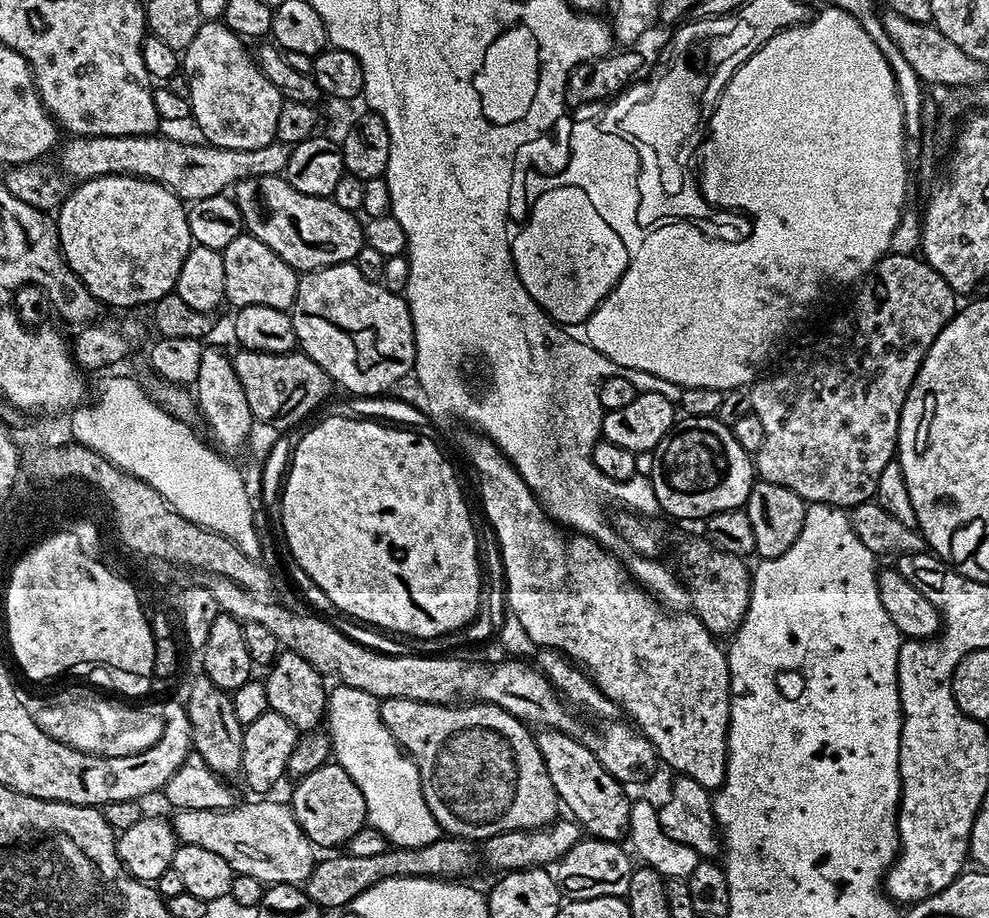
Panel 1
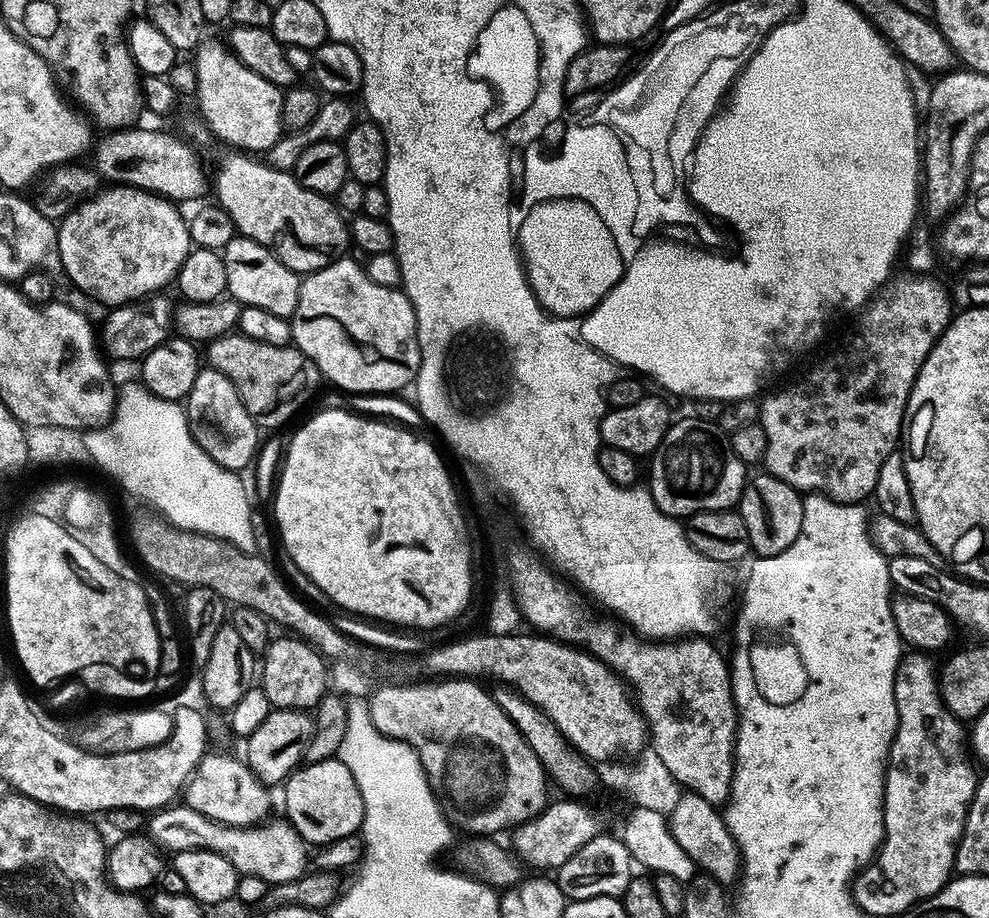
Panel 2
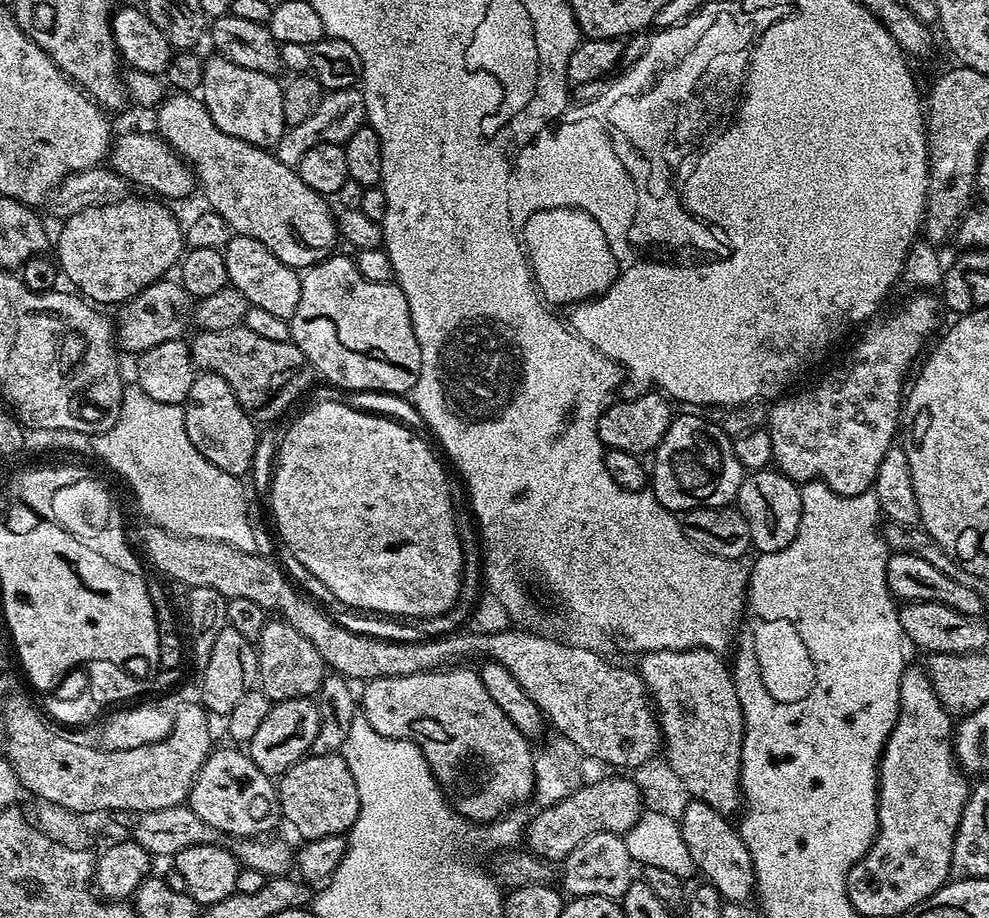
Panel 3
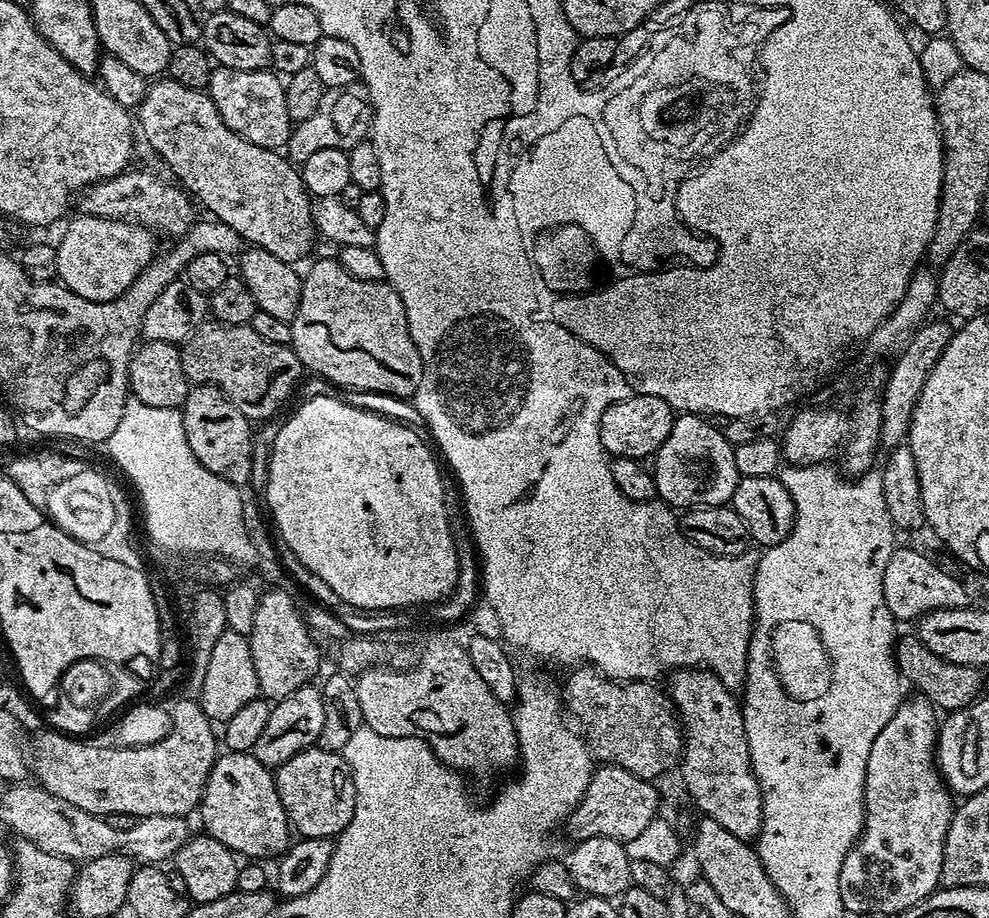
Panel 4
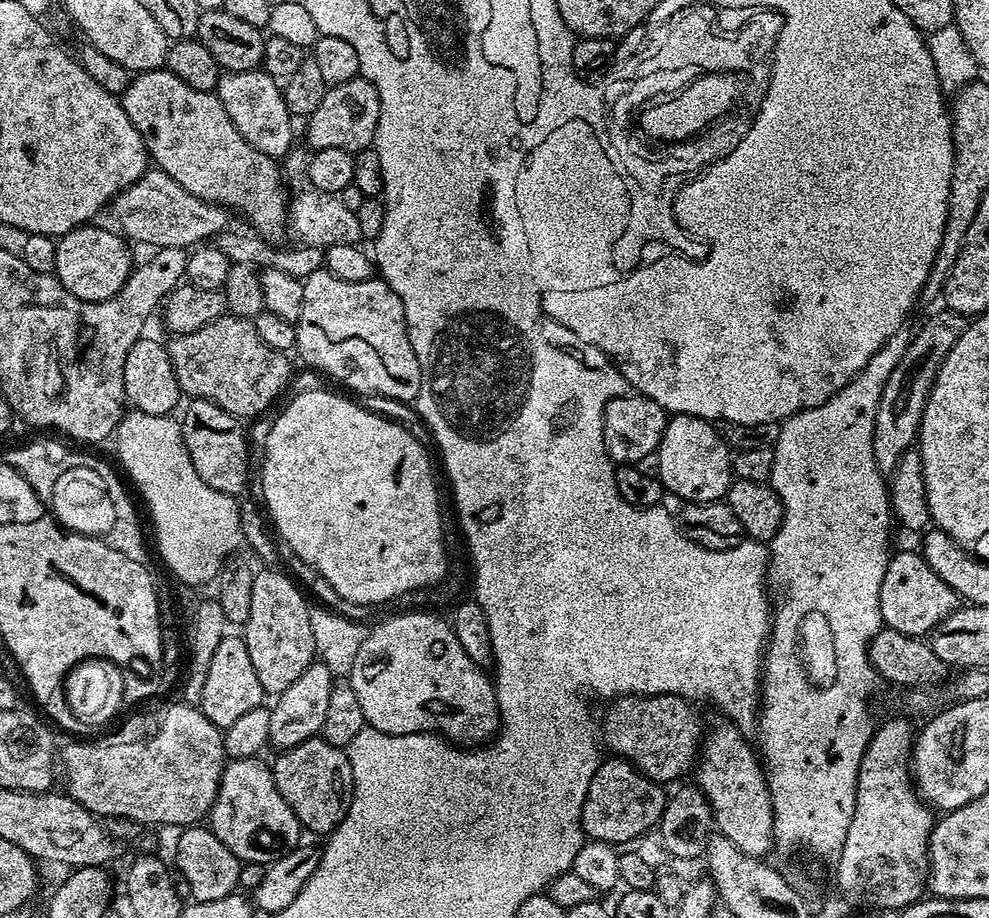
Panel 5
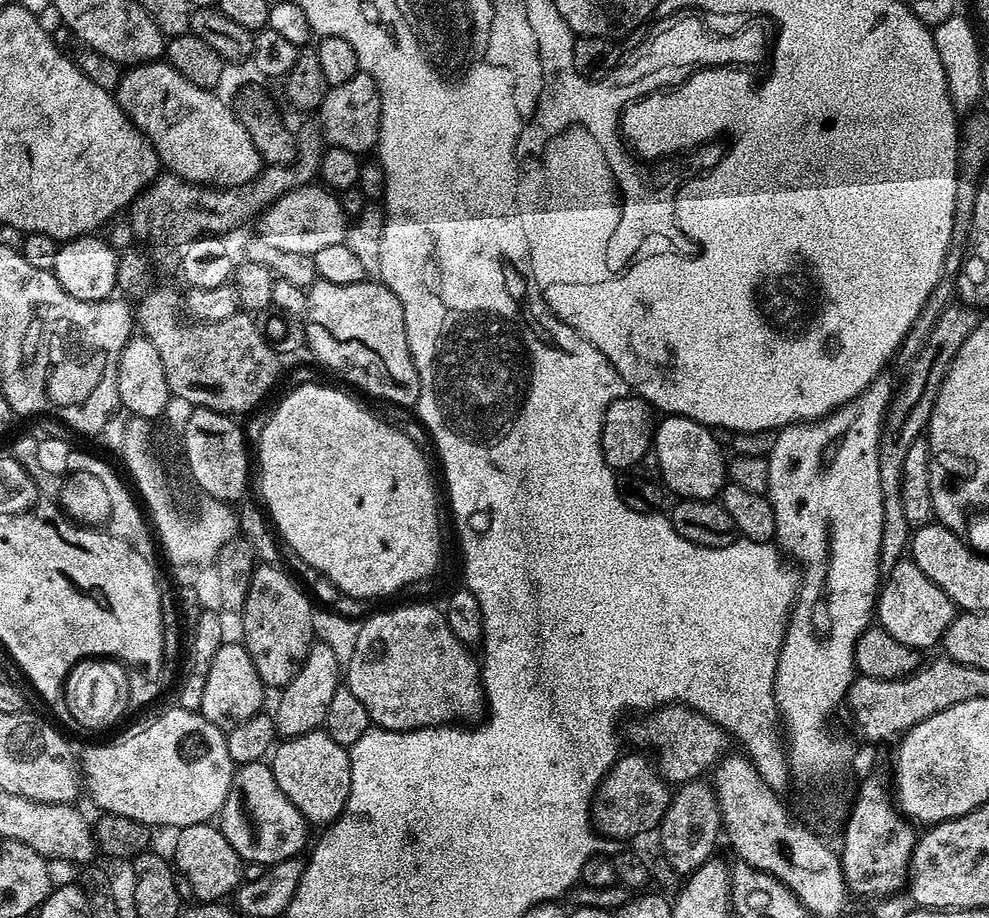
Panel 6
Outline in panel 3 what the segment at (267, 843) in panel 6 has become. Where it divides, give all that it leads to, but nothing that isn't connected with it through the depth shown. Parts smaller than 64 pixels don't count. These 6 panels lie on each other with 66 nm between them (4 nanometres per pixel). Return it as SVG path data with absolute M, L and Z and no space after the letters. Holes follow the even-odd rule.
M228 746L232 748L220 748L217 747L215 750L209 752L206 762L202 767L200 767L200 772L196 775L196 781L192 784L191 790L188 792L188 798L186 804L192 809L194 814L198 816L205 824L209 824L212 828L215 828L217 833L223 834L224 832L228 836L234 836L233 838L260 838L268 832L276 824L276 819L279 821L281 819L282 813L280 811L280 802L278 799L278 788L274 783L273 777L262 774L262 770L258 770L258 766L254 766L254 762L248 756L247 751L241 750L236 746Z

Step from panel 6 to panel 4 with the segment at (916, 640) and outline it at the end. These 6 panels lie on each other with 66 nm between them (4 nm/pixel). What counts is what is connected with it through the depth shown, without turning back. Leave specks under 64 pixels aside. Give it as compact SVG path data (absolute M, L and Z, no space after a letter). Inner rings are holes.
M898 546L892 551L890 562L886 562L886 574L882 574L882 586L888 609L900 622L915 621L936 608L967 608L970 604L963 582L916 548Z

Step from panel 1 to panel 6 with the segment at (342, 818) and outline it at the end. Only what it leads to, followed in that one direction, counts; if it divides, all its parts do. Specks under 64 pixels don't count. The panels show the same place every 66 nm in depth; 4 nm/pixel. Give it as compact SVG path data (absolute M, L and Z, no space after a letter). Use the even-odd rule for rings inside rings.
M317 730L301 736L281 739L270 756L270 767L274 782L294 802L309 825L327 826L333 824L344 812L350 794L349 749L342 747L327 732Z

